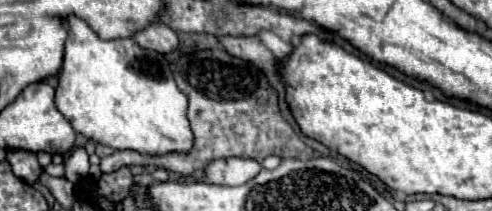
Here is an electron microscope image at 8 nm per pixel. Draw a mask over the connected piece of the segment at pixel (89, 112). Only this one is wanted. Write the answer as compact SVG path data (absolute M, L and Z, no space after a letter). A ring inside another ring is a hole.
M68 18L70 30L66 40L64 64L58 76L56 108L72 124L76 132L96 144L110 146L112 150L134 150L144 156L160 156L170 152L190 152L194 134L186 116L186 94L176 86L174 74L166 58L154 50L140 48L132 38L100 40L94 30L80 18Z

